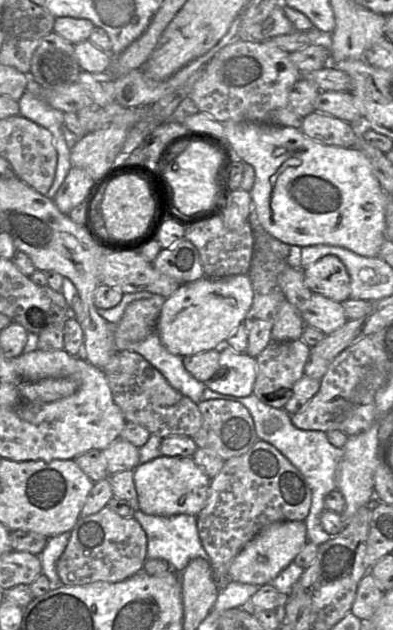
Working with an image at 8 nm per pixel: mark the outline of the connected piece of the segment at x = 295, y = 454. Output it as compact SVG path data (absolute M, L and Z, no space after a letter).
M206 387L201 399L236 401L242 403L248 409L254 421L257 437L278 449L302 473L311 489L311 507L304 520L307 540L317 546L329 540L330 536L321 526L321 515L325 510L324 501L326 496L337 489L337 469L343 457L342 448L334 447L323 431L298 429L293 425L291 415L284 408L271 407L262 402L254 393L247 397L236 397L214 392Z

